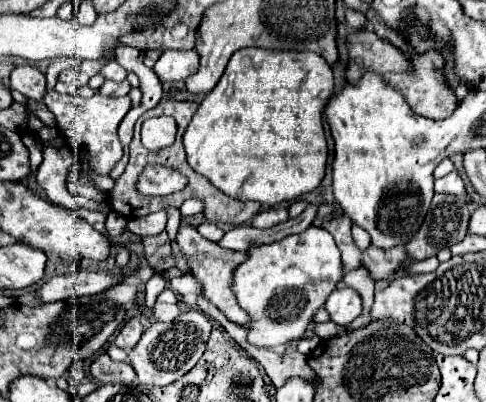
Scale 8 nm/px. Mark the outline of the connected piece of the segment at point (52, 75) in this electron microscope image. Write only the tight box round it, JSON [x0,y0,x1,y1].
[46,61,66,91]

